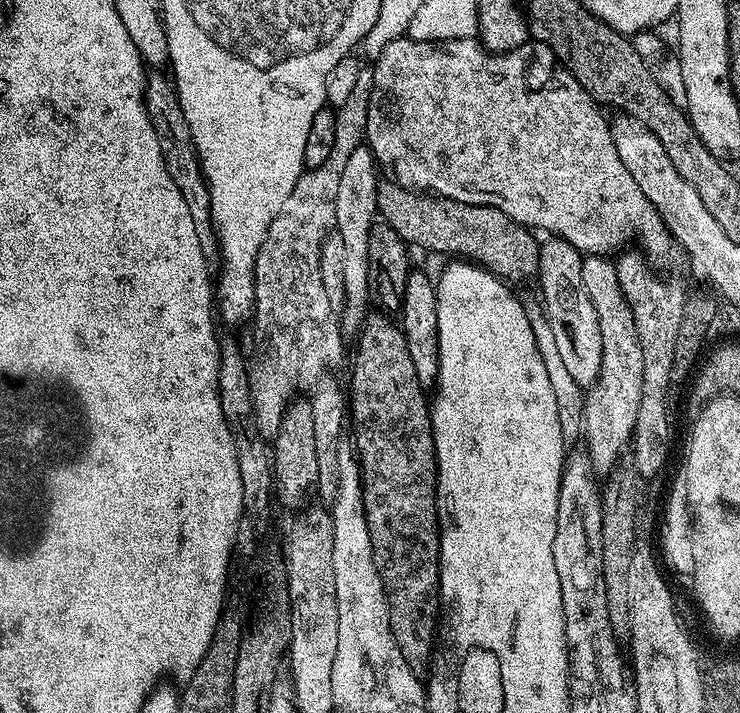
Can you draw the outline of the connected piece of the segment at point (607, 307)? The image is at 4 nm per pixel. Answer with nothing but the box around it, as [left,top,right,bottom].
[582,256,642,474]

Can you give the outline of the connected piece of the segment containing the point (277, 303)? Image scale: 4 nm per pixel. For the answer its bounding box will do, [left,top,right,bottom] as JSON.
[247,68,373,438]

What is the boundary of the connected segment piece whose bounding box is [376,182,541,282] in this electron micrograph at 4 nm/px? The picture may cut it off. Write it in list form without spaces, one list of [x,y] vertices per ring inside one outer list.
[[[395,182],[381,183],[376,190],[376,210],[379,219],[388,224],[403,238],[409,246],[417,244],[428,252],[449,252],[452,258],[467,258],[482,268],[487,268],[495,276],[499,276],[505,282],[512,280],[528,280],[540,271],[540,245],[539,239],[535,240],[533,229],[525,228],[523,224],[514,222],[502,210],[494,206],[474,206],[466,202],[451,200],[445,196],[425,194],[415,190],[400,187]]]

